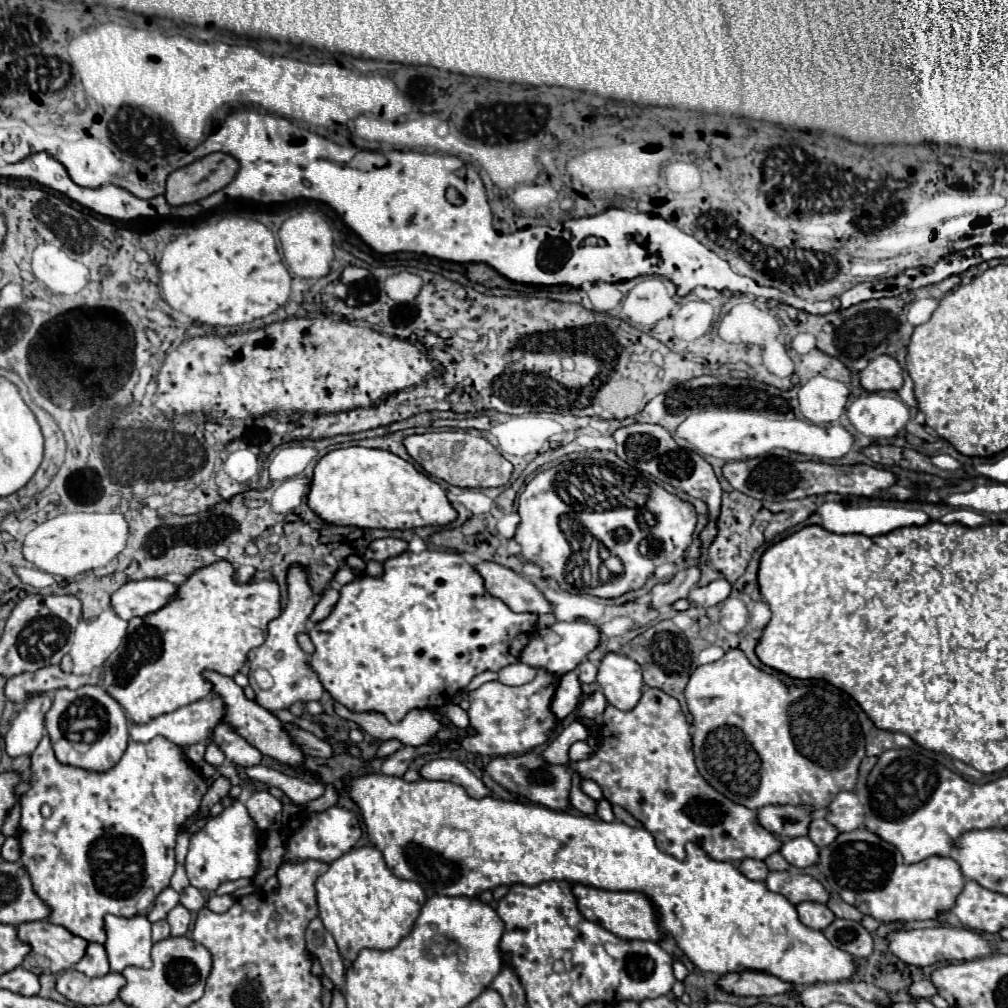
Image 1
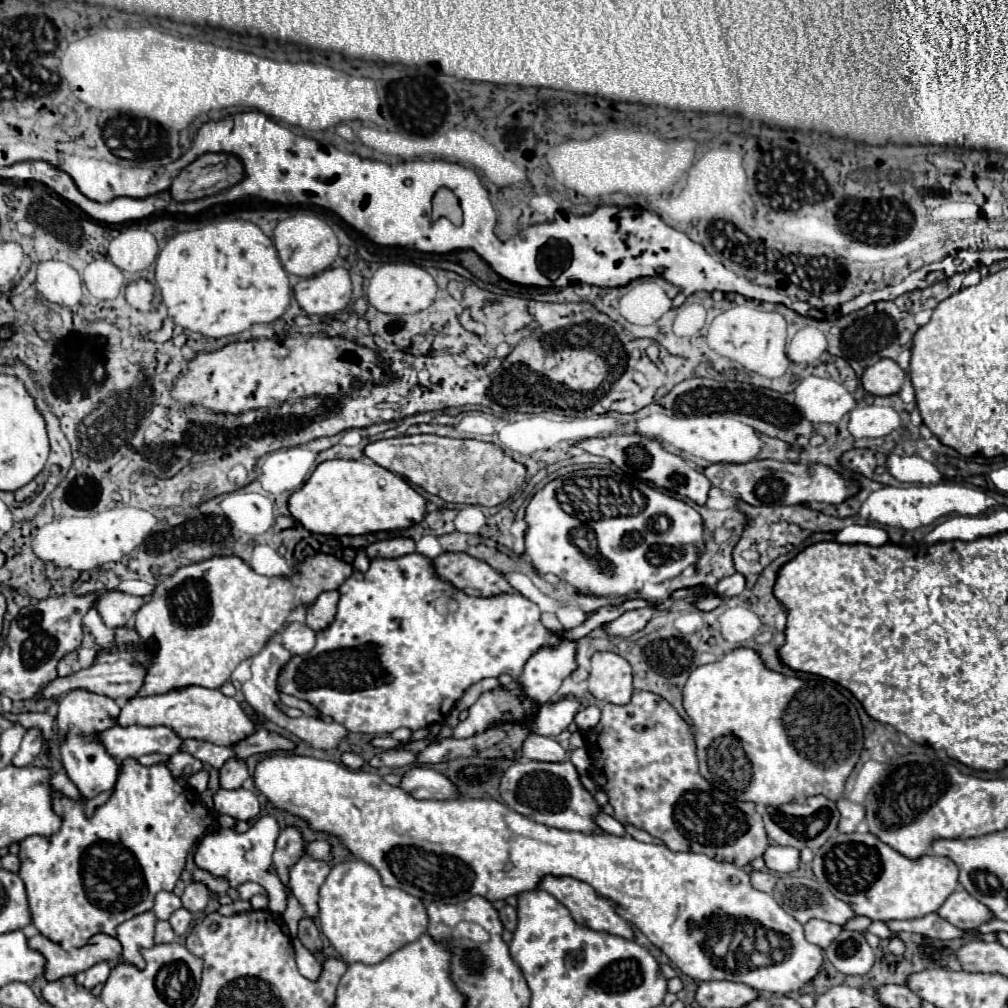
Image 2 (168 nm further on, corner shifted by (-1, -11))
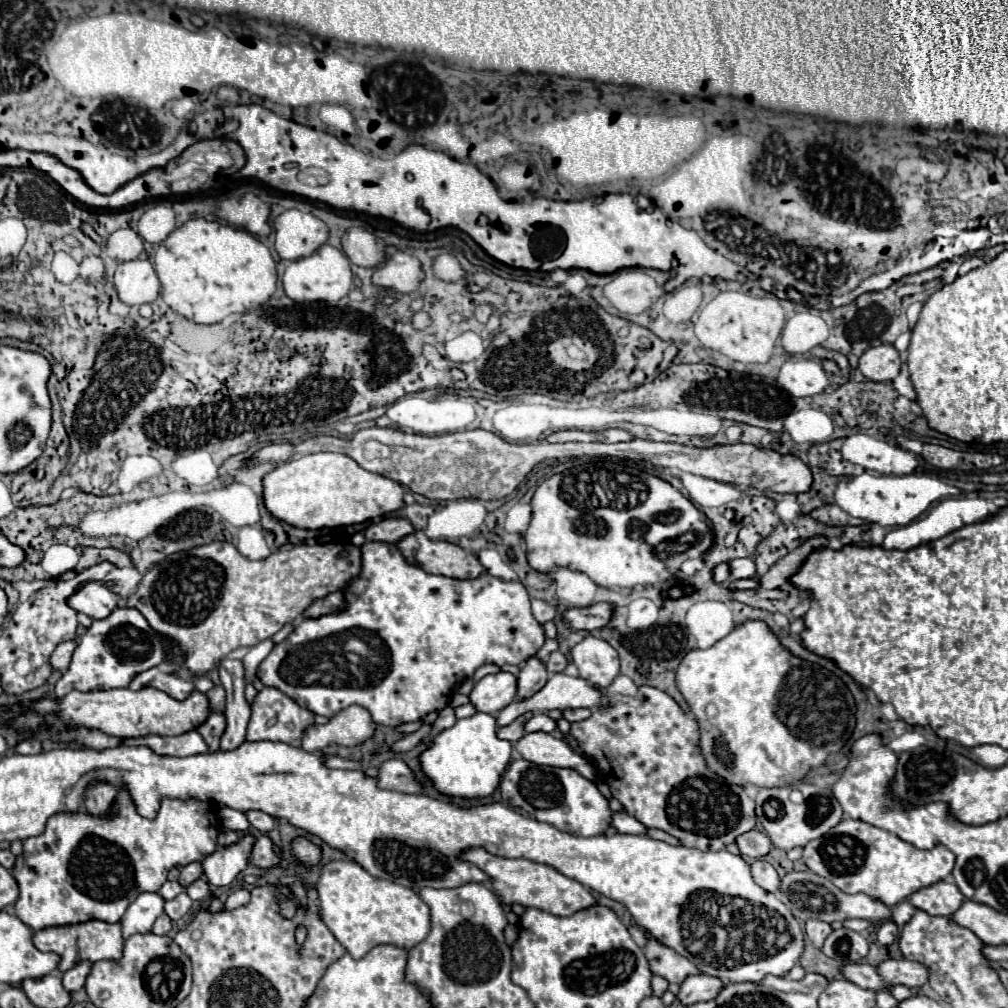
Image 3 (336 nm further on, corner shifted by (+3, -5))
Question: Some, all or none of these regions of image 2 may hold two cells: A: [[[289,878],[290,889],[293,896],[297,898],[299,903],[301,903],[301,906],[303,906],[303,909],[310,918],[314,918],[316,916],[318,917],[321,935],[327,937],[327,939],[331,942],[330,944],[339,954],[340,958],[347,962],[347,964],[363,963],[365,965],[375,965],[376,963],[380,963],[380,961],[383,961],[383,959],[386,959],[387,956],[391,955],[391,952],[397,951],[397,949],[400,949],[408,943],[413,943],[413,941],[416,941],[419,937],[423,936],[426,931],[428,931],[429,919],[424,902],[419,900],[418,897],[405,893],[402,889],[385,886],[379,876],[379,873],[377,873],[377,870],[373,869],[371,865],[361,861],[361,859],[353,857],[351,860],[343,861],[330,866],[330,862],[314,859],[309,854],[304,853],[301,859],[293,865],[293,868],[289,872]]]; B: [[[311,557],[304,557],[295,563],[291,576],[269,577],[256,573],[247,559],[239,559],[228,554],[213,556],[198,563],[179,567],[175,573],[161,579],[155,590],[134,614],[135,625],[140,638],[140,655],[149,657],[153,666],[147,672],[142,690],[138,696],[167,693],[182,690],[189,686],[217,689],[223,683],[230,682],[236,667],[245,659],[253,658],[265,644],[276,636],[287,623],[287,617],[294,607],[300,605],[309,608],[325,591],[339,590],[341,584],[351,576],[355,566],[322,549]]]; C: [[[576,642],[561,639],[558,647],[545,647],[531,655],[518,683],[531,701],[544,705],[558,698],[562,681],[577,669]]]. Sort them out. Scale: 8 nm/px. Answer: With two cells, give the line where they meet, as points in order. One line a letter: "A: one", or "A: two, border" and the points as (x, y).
A: two, border (331, 866), (330, 871), (318, 890), (317, 915)
B: one
C: one

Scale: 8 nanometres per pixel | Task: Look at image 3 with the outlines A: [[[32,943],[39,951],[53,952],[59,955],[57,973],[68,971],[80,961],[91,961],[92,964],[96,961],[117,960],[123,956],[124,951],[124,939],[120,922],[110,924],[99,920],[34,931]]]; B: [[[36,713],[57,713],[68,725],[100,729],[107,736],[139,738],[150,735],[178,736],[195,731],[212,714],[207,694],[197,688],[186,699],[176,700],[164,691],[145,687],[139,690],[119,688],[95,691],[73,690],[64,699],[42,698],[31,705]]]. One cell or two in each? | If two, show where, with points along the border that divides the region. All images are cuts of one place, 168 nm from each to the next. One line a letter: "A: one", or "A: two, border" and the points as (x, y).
A: one
B: one

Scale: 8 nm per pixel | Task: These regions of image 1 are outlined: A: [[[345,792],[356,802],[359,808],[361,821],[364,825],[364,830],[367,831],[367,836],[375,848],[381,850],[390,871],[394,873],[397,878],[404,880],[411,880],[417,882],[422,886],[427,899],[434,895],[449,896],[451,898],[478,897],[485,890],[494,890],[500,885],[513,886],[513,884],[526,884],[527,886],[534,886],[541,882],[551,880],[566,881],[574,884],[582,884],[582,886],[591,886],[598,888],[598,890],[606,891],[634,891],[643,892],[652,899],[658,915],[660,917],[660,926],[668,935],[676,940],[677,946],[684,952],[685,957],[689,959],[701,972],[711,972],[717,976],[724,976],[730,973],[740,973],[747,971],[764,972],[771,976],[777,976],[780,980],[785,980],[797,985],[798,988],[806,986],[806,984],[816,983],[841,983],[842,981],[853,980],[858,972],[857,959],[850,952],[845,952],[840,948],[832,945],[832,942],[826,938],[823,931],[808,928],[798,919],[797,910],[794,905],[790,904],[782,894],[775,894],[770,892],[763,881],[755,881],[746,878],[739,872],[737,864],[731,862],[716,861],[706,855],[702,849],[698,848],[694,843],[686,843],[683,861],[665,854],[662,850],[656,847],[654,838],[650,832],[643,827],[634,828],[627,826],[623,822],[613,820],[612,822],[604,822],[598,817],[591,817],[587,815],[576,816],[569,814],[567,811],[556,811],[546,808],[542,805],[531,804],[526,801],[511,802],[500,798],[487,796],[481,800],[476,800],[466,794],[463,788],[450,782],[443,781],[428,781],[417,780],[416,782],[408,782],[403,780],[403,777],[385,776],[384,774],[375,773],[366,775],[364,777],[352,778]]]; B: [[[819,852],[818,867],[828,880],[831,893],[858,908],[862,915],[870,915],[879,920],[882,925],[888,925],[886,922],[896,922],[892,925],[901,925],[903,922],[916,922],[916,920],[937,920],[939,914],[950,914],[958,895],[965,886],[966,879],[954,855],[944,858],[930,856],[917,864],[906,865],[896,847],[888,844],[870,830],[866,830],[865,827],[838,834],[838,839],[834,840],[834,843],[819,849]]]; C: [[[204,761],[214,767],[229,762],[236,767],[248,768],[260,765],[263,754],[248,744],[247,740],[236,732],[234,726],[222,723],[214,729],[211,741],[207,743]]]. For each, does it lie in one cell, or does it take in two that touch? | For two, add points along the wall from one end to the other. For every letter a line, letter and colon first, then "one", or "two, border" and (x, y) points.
A: one
B: one
C: two, border (211, 741), (217, 745), (227, 761)

